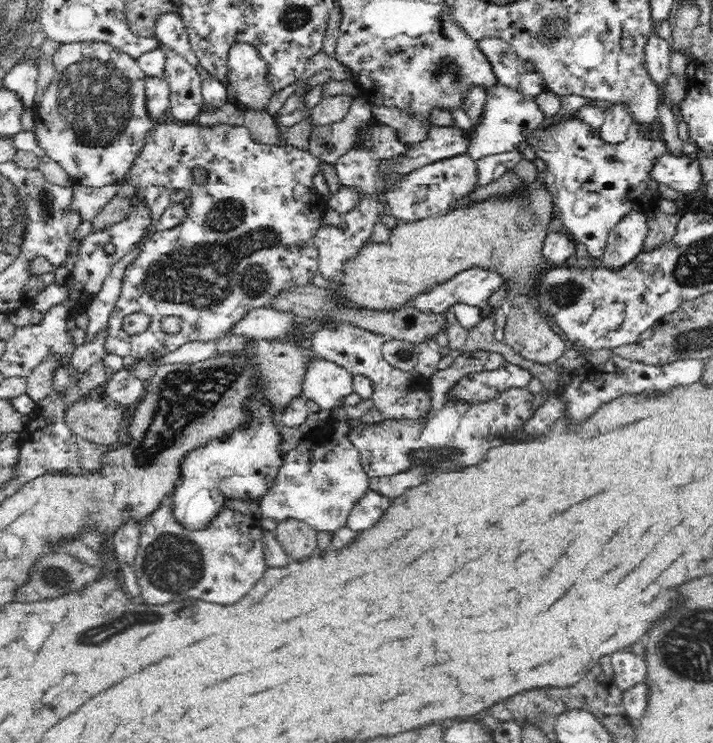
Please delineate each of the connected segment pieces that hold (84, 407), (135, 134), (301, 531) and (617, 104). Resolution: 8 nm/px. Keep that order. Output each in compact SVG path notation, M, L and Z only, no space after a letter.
M84 396L72 401L64 408L64 424L70 429L70 432L86 438L89 442L98 442L98 444L114 444L116 434L120 437L120 428L122 428L123 415L113 402L100 396Z
M104 40L61 43L51 60L54 78L30 107L38 148L66 170L73 184L94 188L119 184L143 145L146 131L154 126L144 108L143 80L146 74L140 69L137 59Z
M296 519L276 524L275 537L290 560L300 560L317 549L317 530Z
M629 100L611 101L603 108L603 113L604 122L598 136L609 143L624 140L626 129L635 121Z

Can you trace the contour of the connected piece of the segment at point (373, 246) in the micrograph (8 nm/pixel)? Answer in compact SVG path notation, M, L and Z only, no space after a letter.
M544 172L538 173L536 180L530 182L530 184L522 184L514 189L513 191L507 193L499 193L498 195L490 195L489 197L483 199L462 201L453 209L445 211L444 213L439 213L438 215L426 216L422 219L413 221L399 221L398 224L393 224L389 229L388 238L386 240L376 240L373 234L365 238L365 241L349 256L346 257L341 262L341 267L339 268L338 276L331 280L332 284L327 288L327 293L325 296L335 304L335 306L341 306L343 310L358 310L358 312L400 312L404 308L410 307L410 304L414 303L414 300L418 296L424 296L428 292L432 291L437 286L442 286L446 284L449 280L452 280L454 276L462 274L472 270L472 268L479 268L480 270L485 270L486 272L493 272L499 280L501 280L502 288L504 288L504 301L503 304L506 305L506 316L504 316L504 326L502 326L502 334L504 334L503 342L511 346L518 354L522 357L532 360L543 365L548 365L549 363L555 362L559 357L563 356L563 352L566 351L566 344L564 340L560 338L556 332L554 332L554 326L552 326L552 319L550 315L545 312L542 308L542 286L546 282L546 278L550 275L550 272L556 271L558 268L573 268L578 266L579 260L577 256L570 256L568 260L563 263L554 263L544 255L544 243L546 236L551 233L552 218L554 218L555 206L556 204L556 193L554 193L554 184L551 183L549 179L543 178L547 177Z

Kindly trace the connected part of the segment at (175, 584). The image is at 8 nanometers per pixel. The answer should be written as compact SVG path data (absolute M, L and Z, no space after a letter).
M164 502L149 520L139 525L139 545L133 569L139 588L139 595L148 604L166 604L180 598L202 598L220 604L232 604L240 600L262 576L267 567L260 549L261 529L256 526L254 516L226 508L218 509L210 522L201 529L183 530L180 521L174 517L174 502Z

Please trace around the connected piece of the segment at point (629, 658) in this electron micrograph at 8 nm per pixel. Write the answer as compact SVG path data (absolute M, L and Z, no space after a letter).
M624 650L611 655L611 662L614 670L612 681L620 690L647 680L648 665L644 657Z

